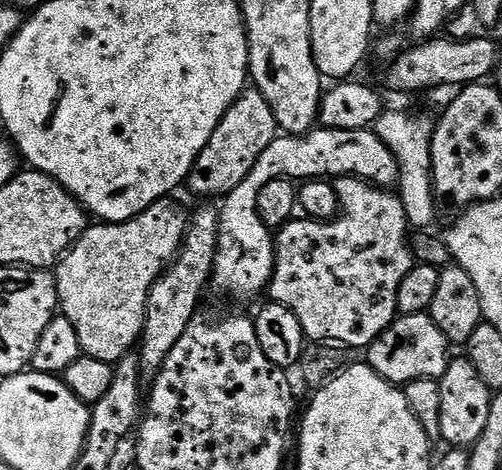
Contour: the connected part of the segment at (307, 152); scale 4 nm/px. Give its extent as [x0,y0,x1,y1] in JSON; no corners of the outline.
[211,127,400,297]

